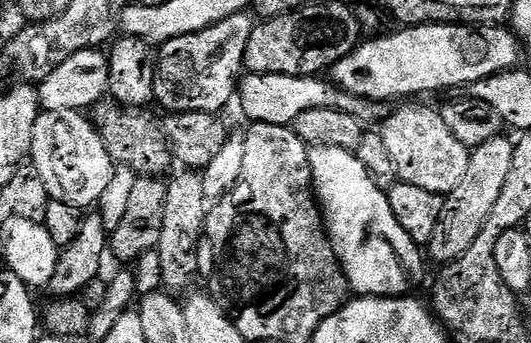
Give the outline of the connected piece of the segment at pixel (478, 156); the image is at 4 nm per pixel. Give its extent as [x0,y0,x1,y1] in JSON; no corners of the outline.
[427,133,515,264]

